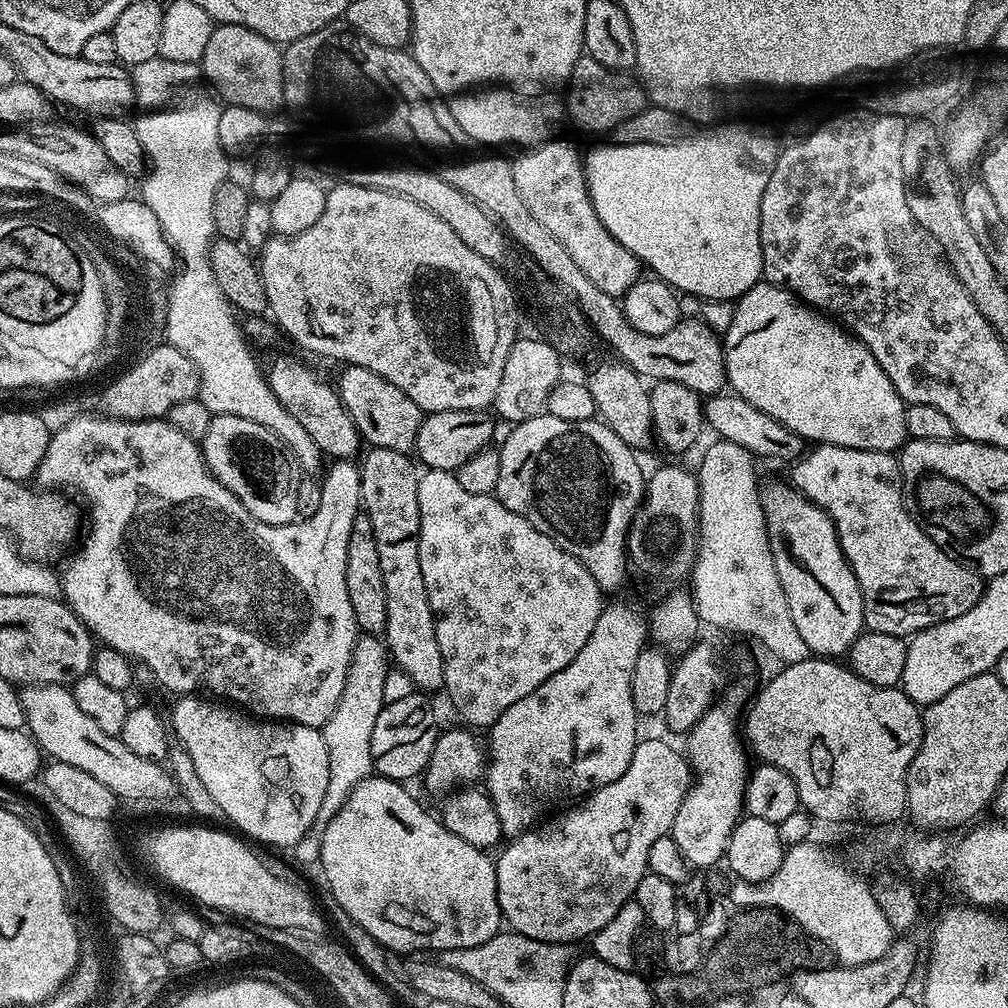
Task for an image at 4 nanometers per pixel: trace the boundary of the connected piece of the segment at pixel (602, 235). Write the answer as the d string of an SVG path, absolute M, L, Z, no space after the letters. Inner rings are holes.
M549 138L543 144L529 147L521 151L524 153L517 160L511 161L514 182L518 182L518 194L522 194L526 206L530 206L530 214L534 214L534 218L538 218L538 222L542 222L542 226L546 226L546 230L550 230L550 234L554 234L554 238L558 238L562 246L566 246L570 258L578 262L578 267L594 281L594 286L606 290L606 294L623 298L636 285L636 281L641 279L640 260L634 254L630 254L630 250L626 250L622 242L615 240L598 218L594 202L588 193L588 179L584 173L582 152L579 152L570 141L556 139Z

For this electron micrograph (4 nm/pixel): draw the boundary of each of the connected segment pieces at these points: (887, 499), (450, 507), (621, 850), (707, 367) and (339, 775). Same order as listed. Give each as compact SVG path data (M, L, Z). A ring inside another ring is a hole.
M821 444L805 451L791 465L791 487L810 502L824 509L834 522L845 558L858 578L864 599L864 622L871 631L905 638L934 626L943 620L966 614L984 593L985 581L974 570L950 558L918 527L904 507L904 483L900 477L900 462L893 453L871 452Z
M433 468L420 476L418 514L418 562L422 562L422 582L426 582L430 610L436 619L444 667L443 691L448 692L449 702L465 725L487 730L518 698L534 694L546 678L574 662L578 650L586 646L586 638L598 626L606 600L600 597L600 584L578 558L550 542L542 530L534 530L522 514L506 510L495 495L470 494L452 472Z
M660 738L639 739L636 743L634 755L630 760L630 766L622 774L621 778L614 782L600 787L598 791L589 793L582 801L569 807L566 813L559 813L552 819L543 821L540 825L533 827L522 835L515 837L495 859L496 865L496 885L498 886L498 902L503 921L509 926L509 929L522 934L524 937L534 938L536 941L550 942L551 944L574 944L574 941L580 938L590 938L596 934L598 929L606 926L610 919L614 918L623 904L629 903L629 900L635 895L638 882L641 881L647 872L650 848L654 843L664 836L671 833L674 817L678 814L686 794L694 783L694 773L687 757L680 753L668 742Z
M699 318L681 319L674 330L666 334L640 336L640 356L627 357L626 363L648 382L669 380L690 386L700 397L707 398L725 391L728 383L724 365L724 346L721 337Z
M361 635L356 642L352 655L352 665L342 690L342 698L323 726L326 754L330 754L330 782L326 786L326 798L322 810L318 810L318 821L327 822L338 814L346 798L369 776L373 775L370 737L374 735L374 722L385 706L383 687L390 669L390 657L387 647L380 636Z

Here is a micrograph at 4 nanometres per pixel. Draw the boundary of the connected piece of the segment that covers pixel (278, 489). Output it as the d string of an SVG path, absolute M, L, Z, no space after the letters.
M216 414L199 445L209 472L258 518L258 522L282 526L297 519L300 504L296 501L296 476L292 473L294 460L270 429L250 422L250 418Z

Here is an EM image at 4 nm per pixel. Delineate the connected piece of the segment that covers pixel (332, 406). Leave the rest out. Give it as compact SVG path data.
M276 356L272 365L267 365L266 375L270 390L274 390L274 398L298 418L298 423L306 429L306 434L314 438L314 442L320 448L325 457L332 460L350 460L361 451L362 437L360 431L354 426L354 418L342 406L340 395L335 387L328 384L312 368L307 368L300 360L292 356Z

